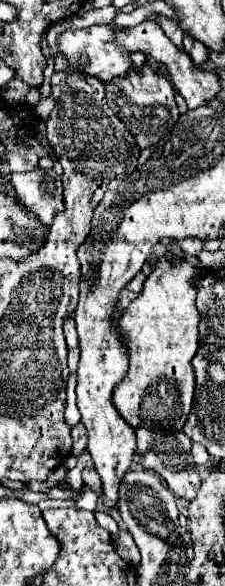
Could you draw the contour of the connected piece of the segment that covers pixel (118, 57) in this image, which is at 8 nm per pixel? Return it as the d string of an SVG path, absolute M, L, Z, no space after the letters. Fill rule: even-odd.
M92 25L86 29L68 29L58 35L56 55L64 55L68 59L68 67L82 71L86 75L98 77L108 83L112 77L124 77L132 67L130 53L122 51L114 43L114 27L112 25Z

